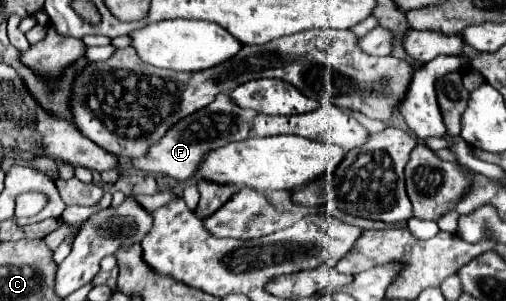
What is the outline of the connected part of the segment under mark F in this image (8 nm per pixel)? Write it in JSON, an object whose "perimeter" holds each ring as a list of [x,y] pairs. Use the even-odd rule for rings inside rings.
{"perimeter":[[[219,94],[209,106],[201,108],[199,112],[179,120],[163,138],[159,144],[151,146],[149,154],[145,158],[133,160],[139,170],[155,172],[155,174],[167,174],[175,180],[187,180],[199,170],[199,164],[207,156],[207,152],[215,150],[217,146],[225,146],[231,142],[239,142],[251,136],[251,122],[257,116],[255,110],[243,110],[231,102],[229,94]]]}

